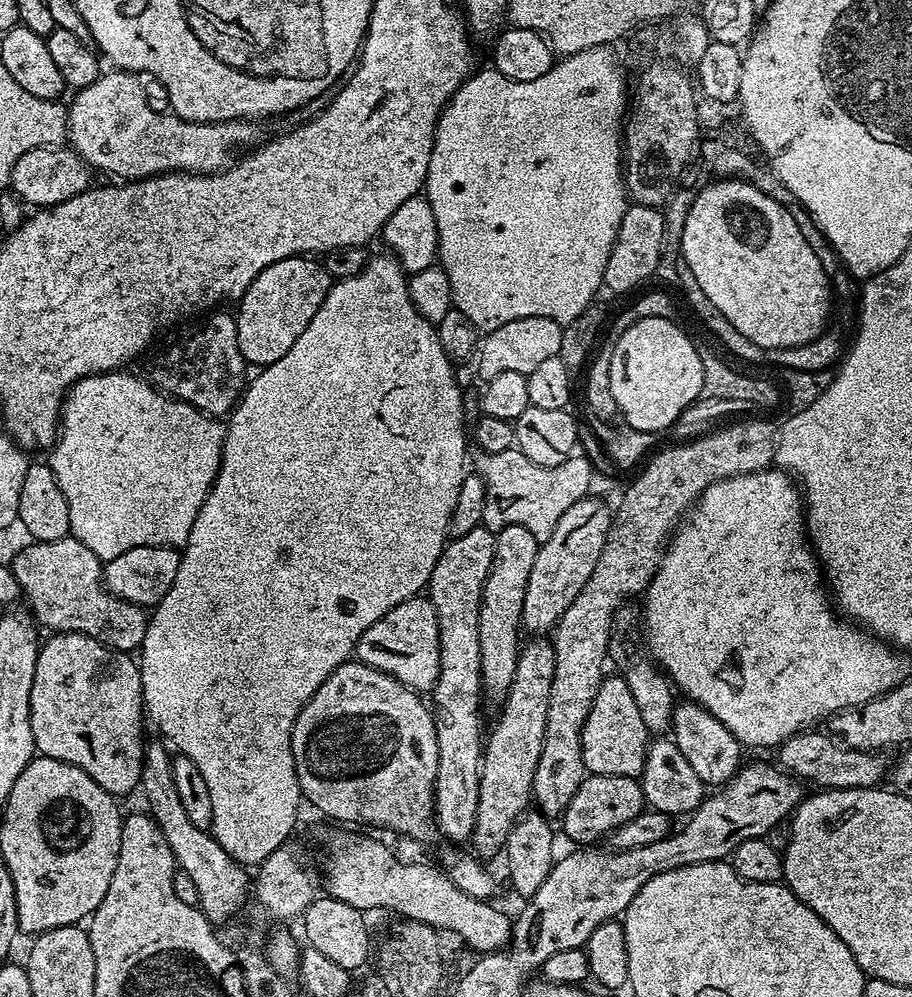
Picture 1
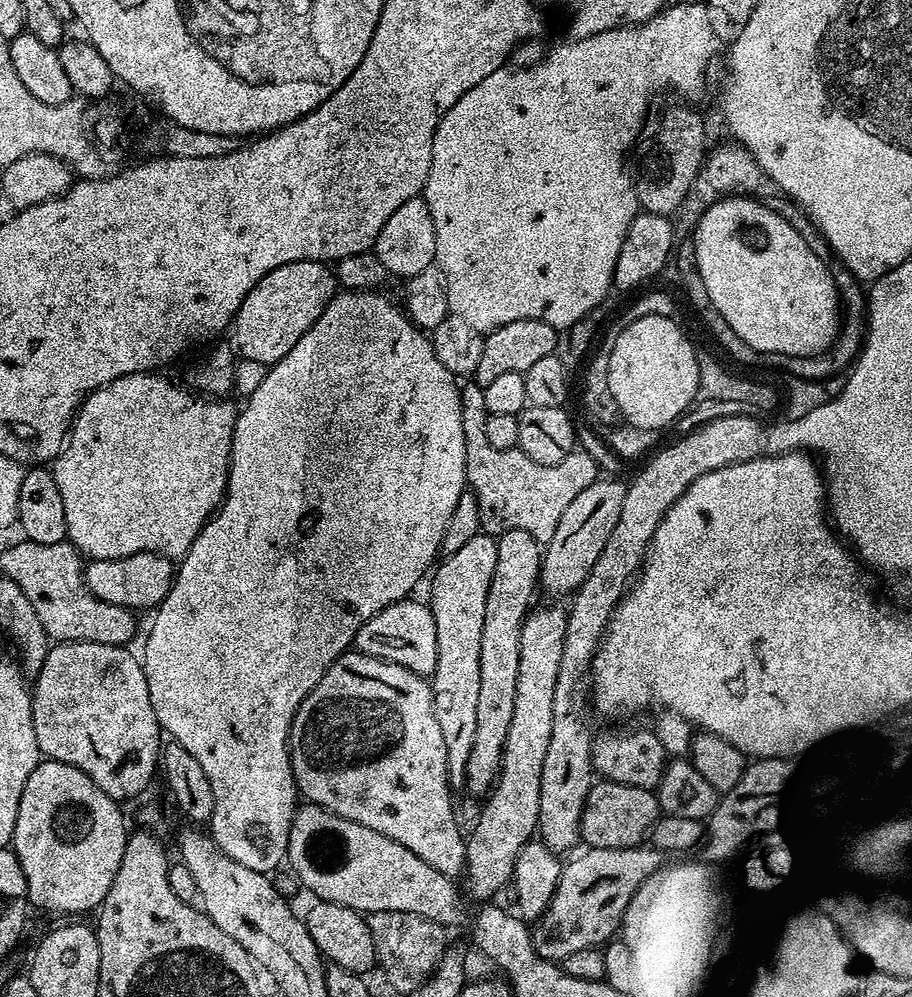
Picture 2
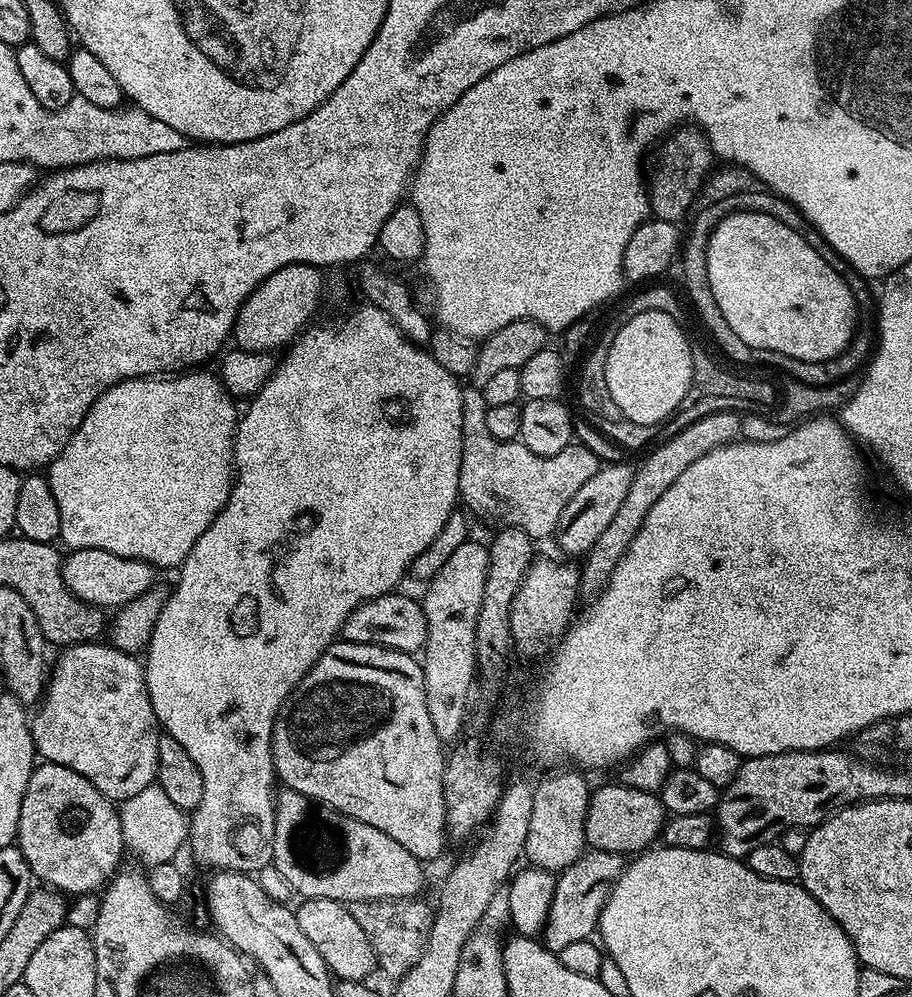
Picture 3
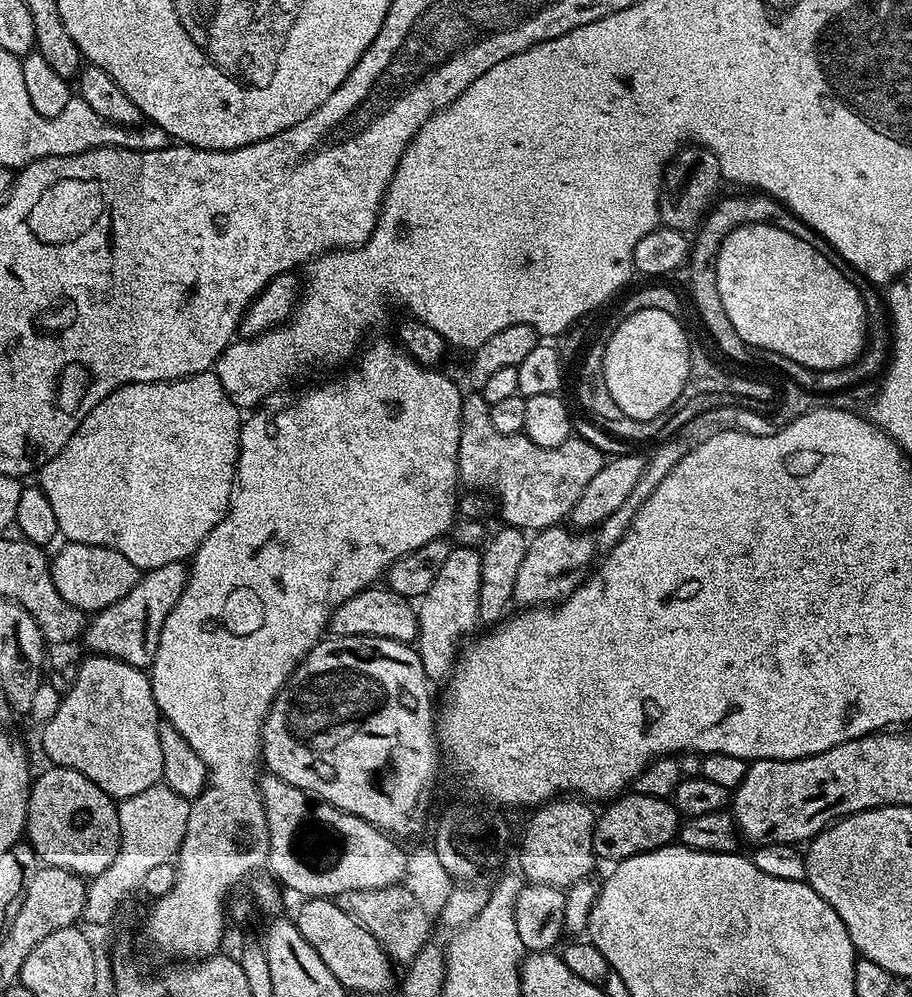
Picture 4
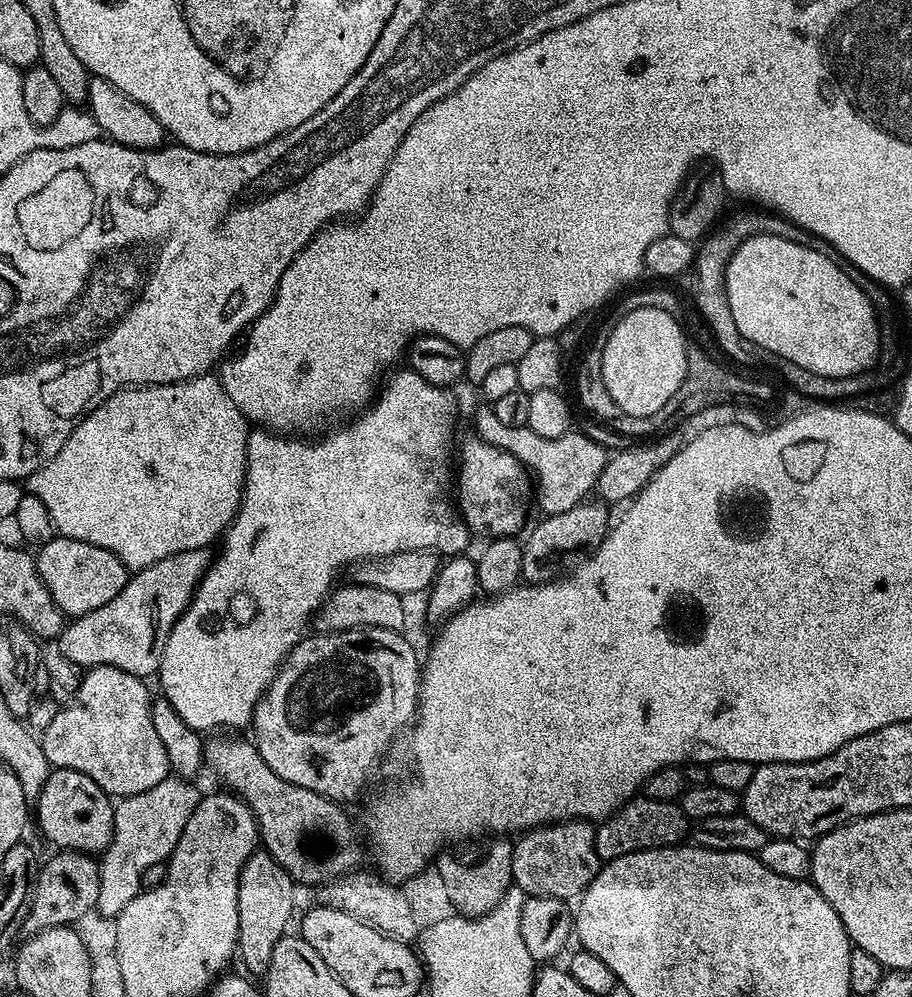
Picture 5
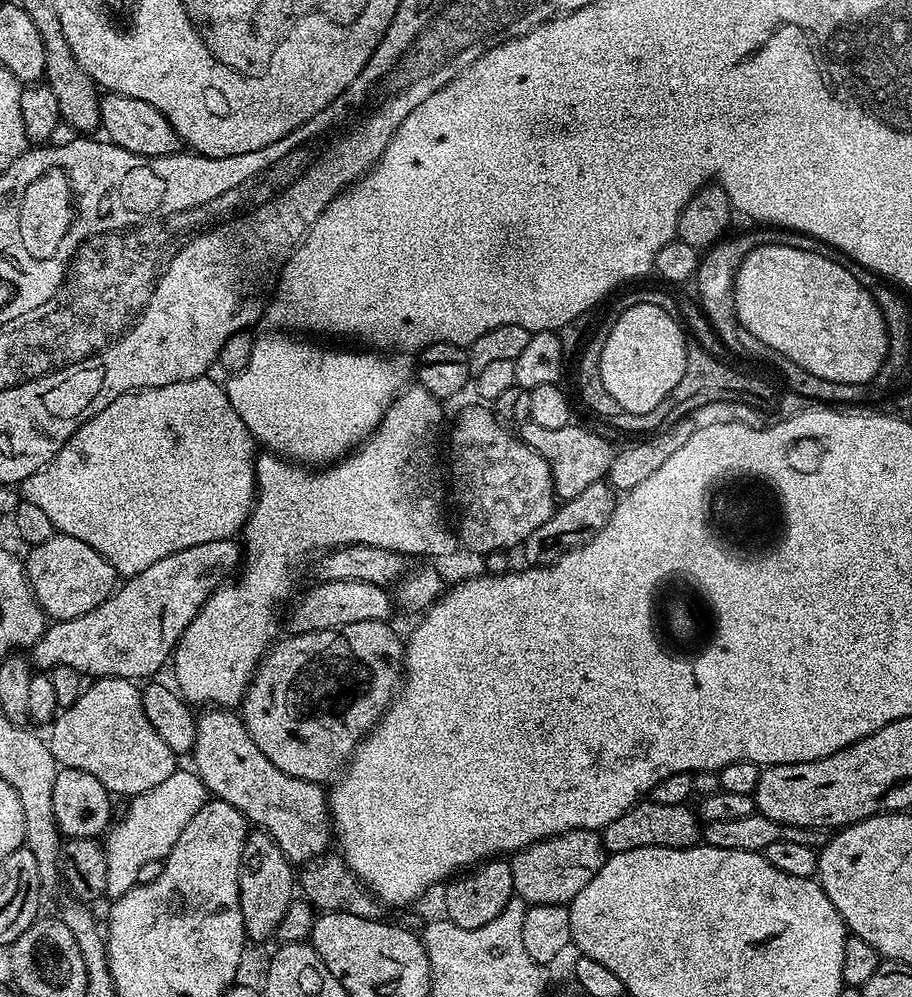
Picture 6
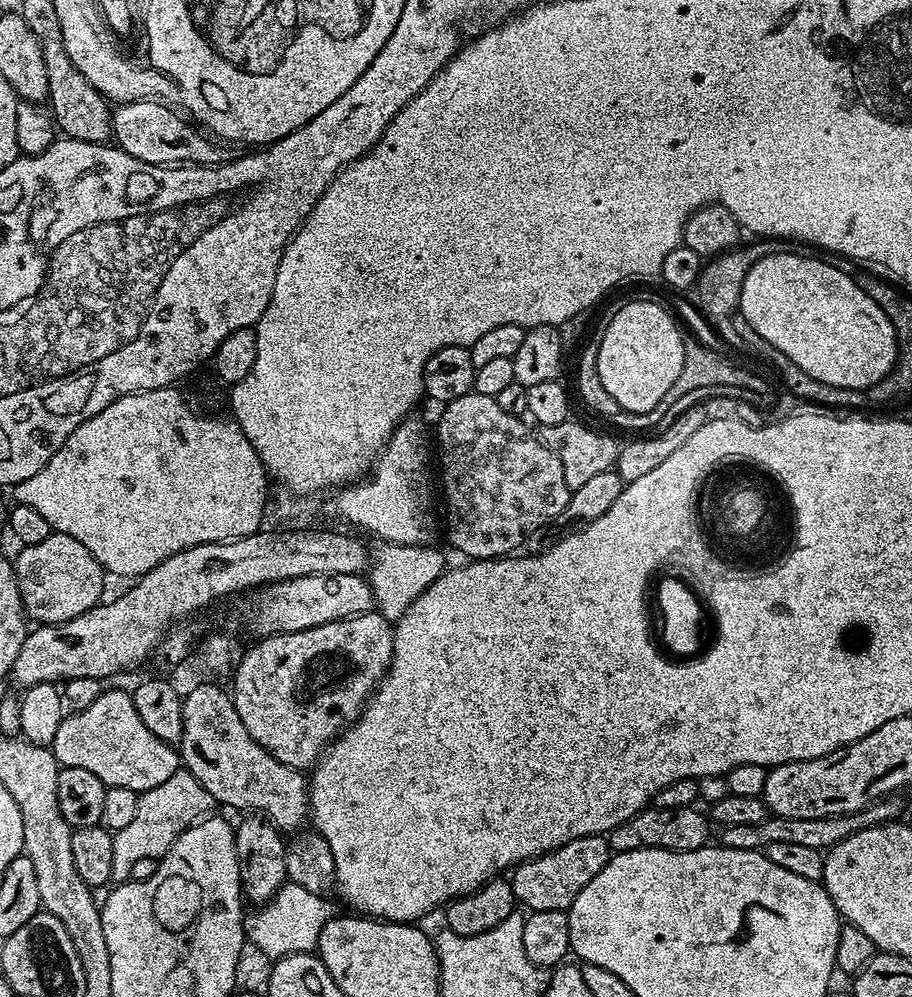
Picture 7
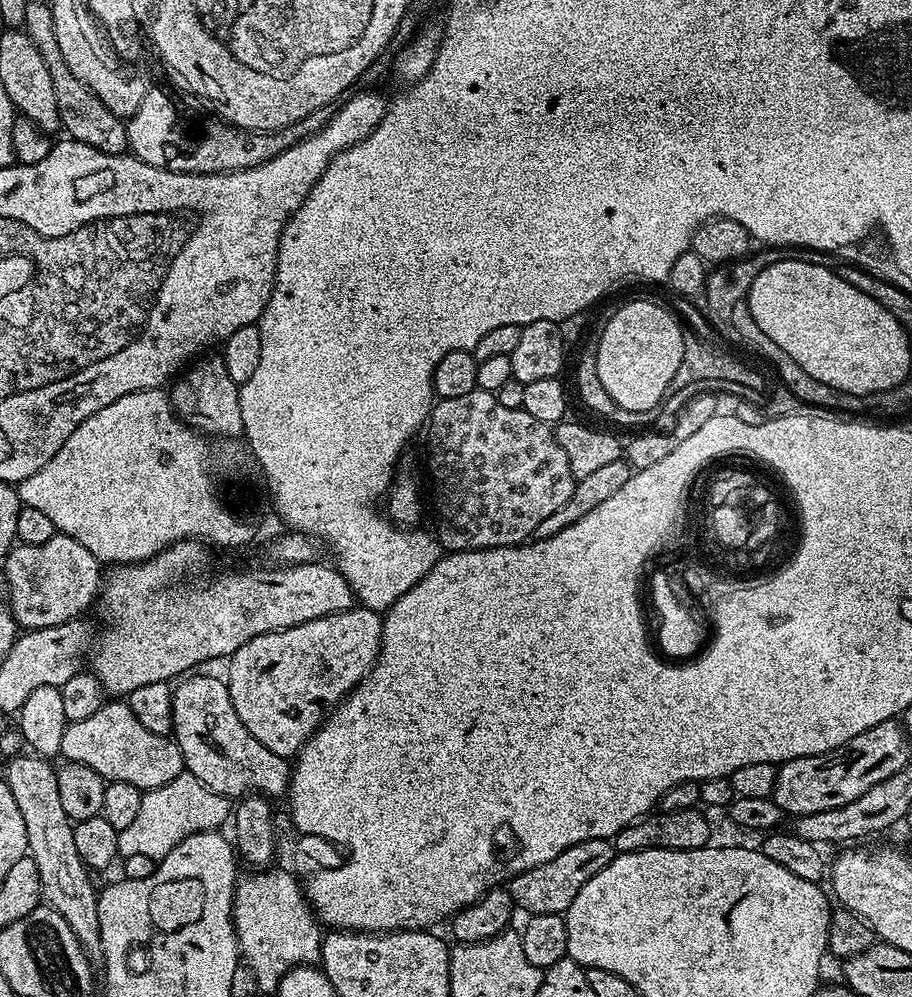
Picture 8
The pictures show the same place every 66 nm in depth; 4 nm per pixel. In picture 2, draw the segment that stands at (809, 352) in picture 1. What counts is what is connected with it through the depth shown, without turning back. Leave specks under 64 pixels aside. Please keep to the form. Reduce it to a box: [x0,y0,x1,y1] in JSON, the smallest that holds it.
[758,194,866,381]

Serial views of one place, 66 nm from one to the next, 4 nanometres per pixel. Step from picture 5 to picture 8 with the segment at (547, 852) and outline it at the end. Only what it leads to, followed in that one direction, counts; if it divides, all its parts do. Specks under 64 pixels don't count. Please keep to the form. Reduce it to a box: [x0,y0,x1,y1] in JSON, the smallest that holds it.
[506,838,617,916]

